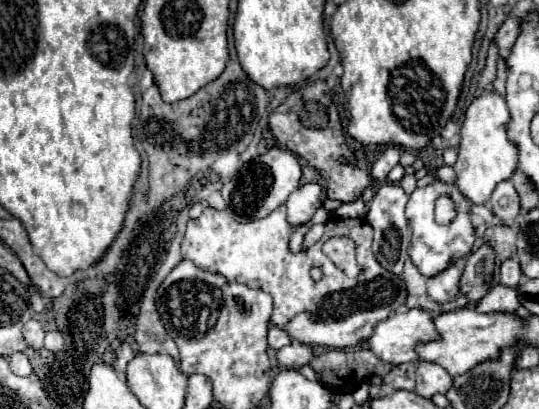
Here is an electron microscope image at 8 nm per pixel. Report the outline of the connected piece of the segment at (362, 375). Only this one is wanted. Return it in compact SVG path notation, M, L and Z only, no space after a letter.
M328 349L316 355L310 363L318 383L338 393L352 393L364 379L372 375L386 375L394 365L380 361L370 349Z

